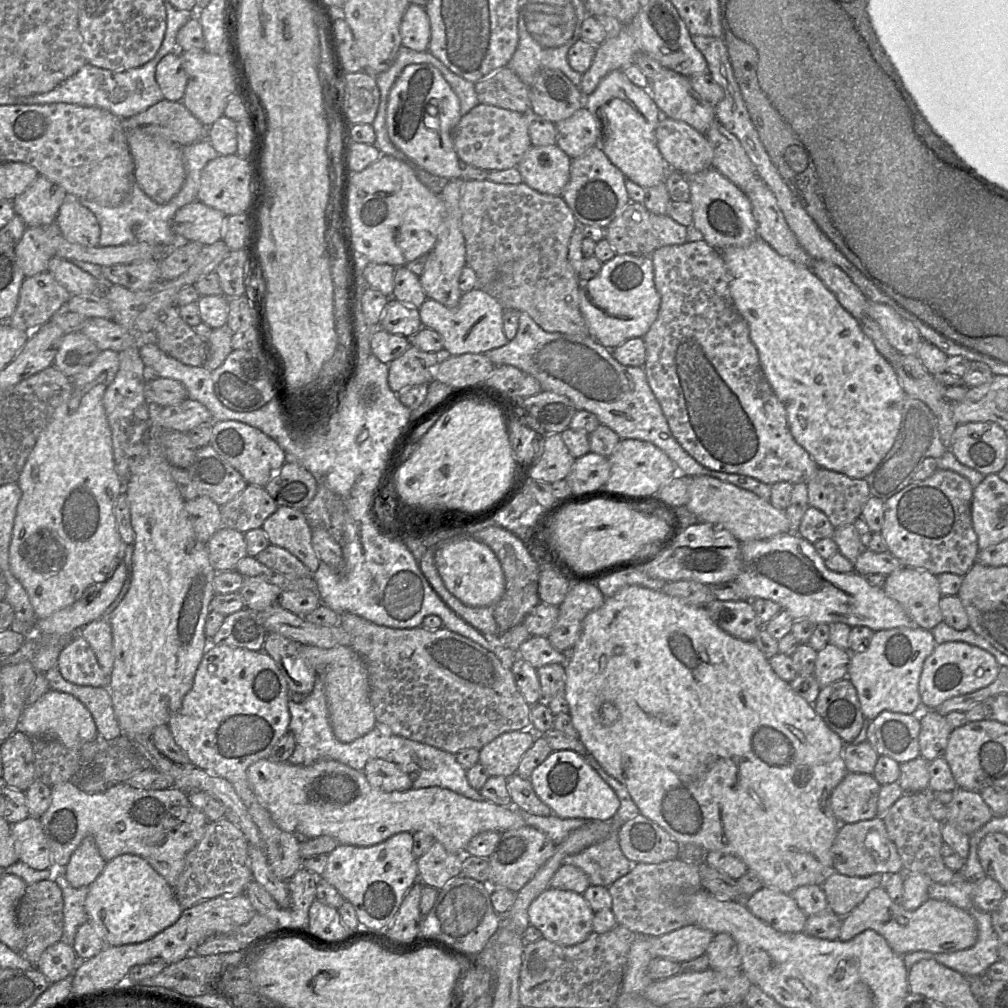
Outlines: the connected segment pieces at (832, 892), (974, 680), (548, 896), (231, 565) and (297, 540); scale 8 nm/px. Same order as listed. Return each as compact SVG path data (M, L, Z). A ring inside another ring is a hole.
M831 871L824 878L821 888L824 891L828 903L828 911L839 917L850 914L868 895L868 893L878 887L882 887L883 874L876 873L867 877L849 877Z
M945 642L936 645L924 661L919 681L921 710L936 710L953 697L987 687L997 678L999 668L996 659L979 647L964 642Z
M551 886L535 898L528 908L530 924L539 929L545 939L565 946L579 944L587 939L593 932L594 914L582 894Z
M223 527L216 531L206 543L210 565L216 571L233 571L237 563L247 556L244 534Z
M278 507L262 527L271 545L281 547L315 573L320 560L312 546L312 529L302 510Z

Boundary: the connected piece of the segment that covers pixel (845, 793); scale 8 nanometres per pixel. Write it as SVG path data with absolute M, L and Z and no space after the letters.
M847 773L830 795L830 808L840 824L878 816L881 784L873 774Z

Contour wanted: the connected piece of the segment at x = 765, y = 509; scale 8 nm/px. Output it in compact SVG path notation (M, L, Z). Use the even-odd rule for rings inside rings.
M706 475L690 477L686 506L699 522L729 531L740 543L791 532L785 511L775 508L770 501L753 492Z

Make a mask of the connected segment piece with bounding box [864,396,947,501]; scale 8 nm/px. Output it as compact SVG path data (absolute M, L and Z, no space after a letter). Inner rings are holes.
M906 396L897 438L878 466L864 479L871 496L883 501L914 482L914 476L927 458L940 458L947 447L942 443L938 422L929 407L921 400Z

